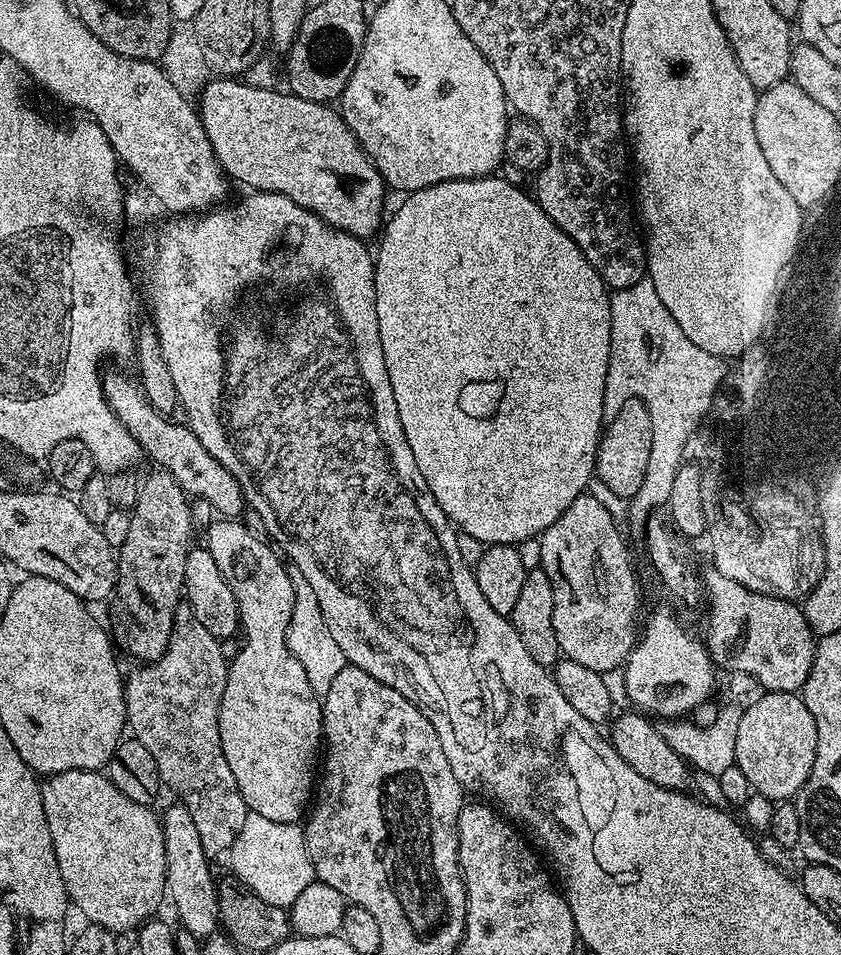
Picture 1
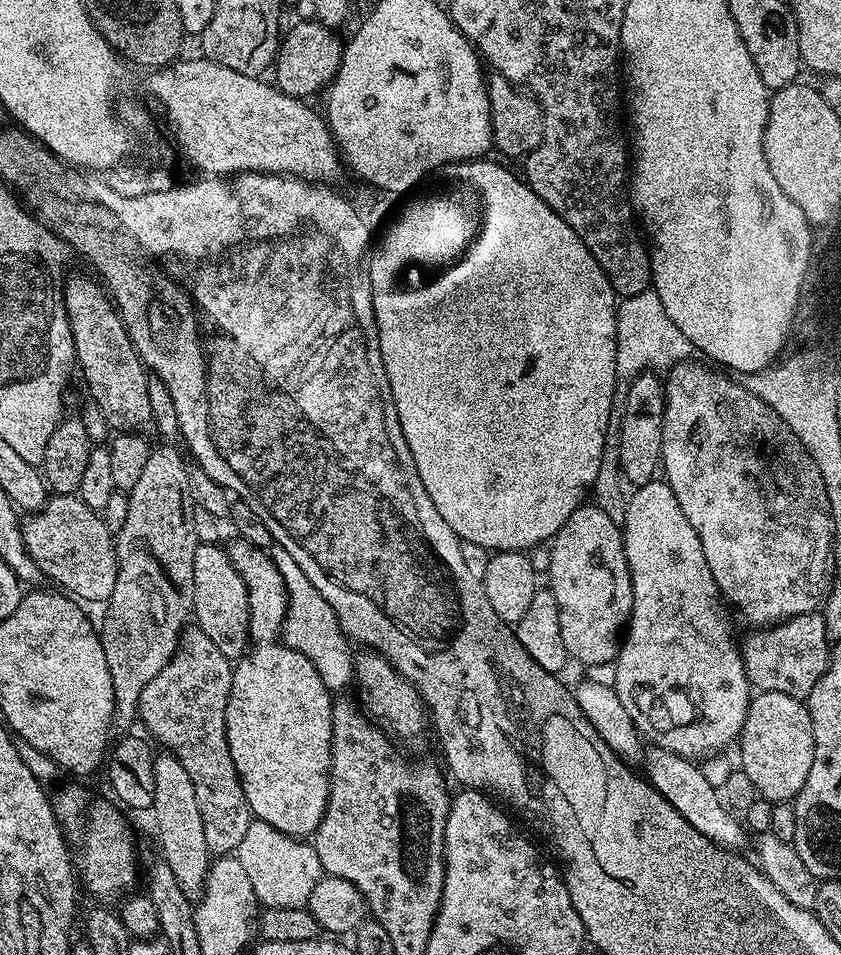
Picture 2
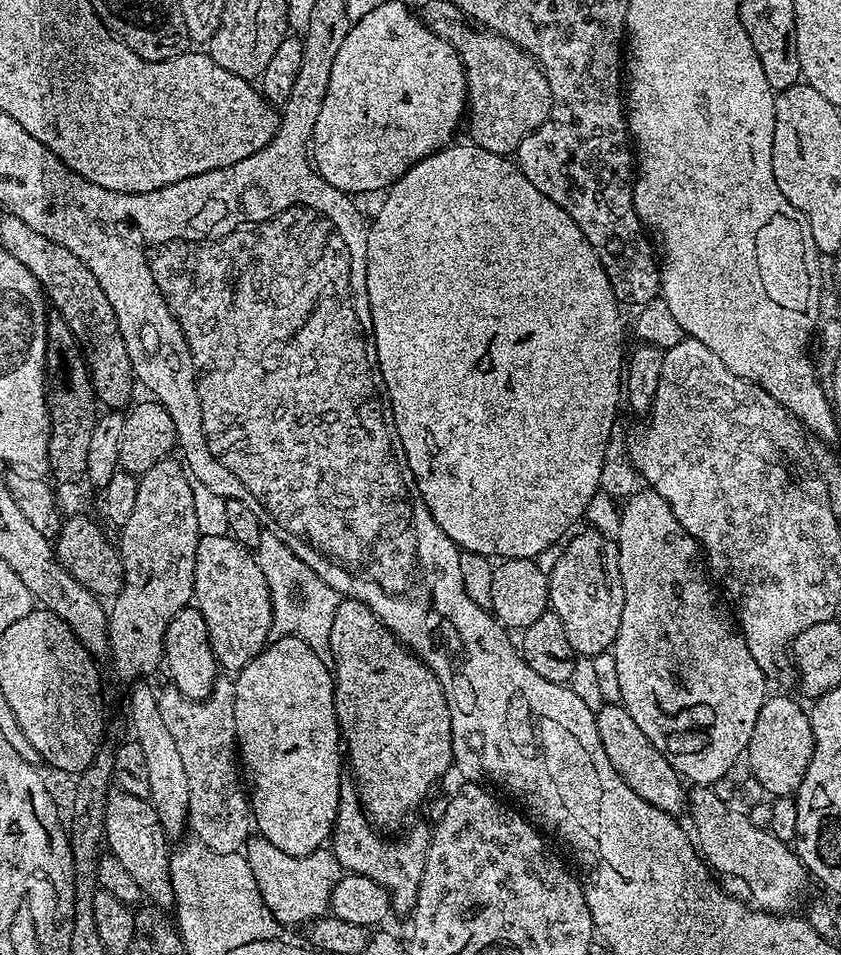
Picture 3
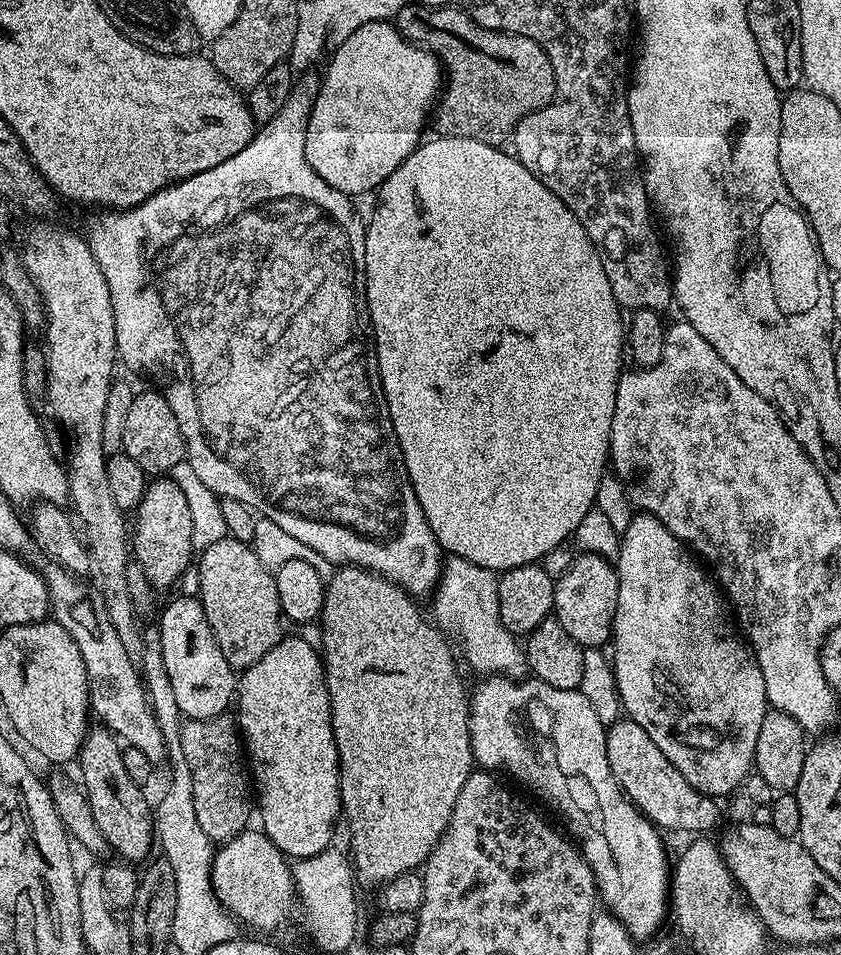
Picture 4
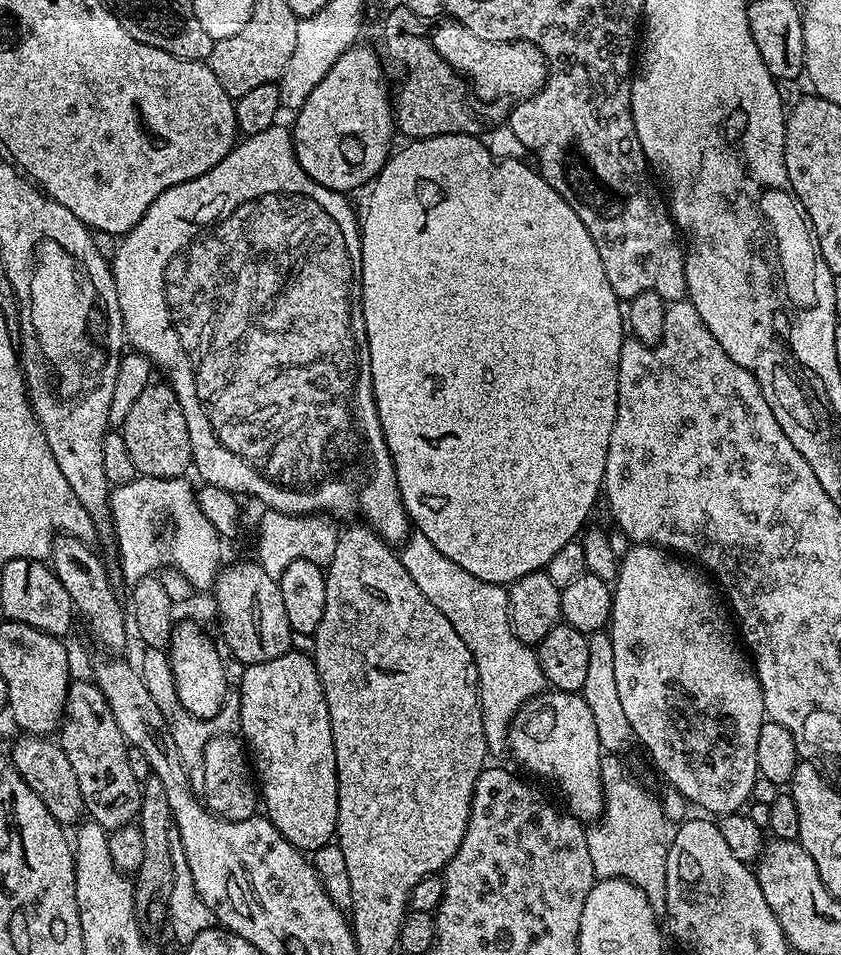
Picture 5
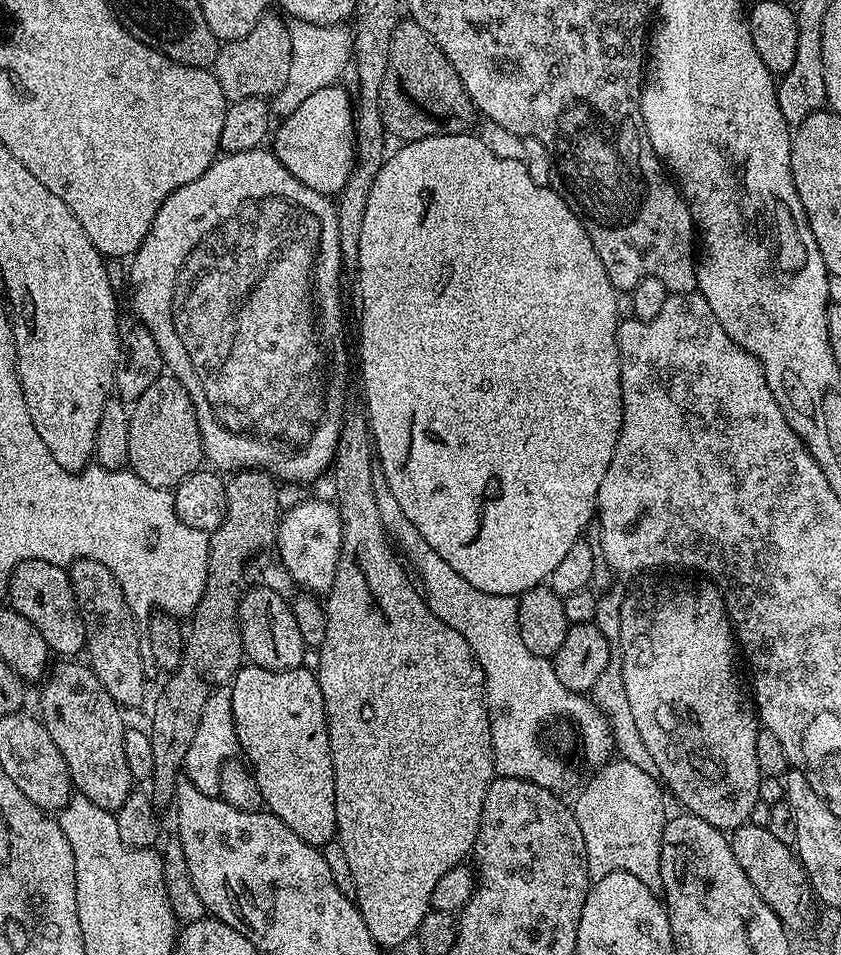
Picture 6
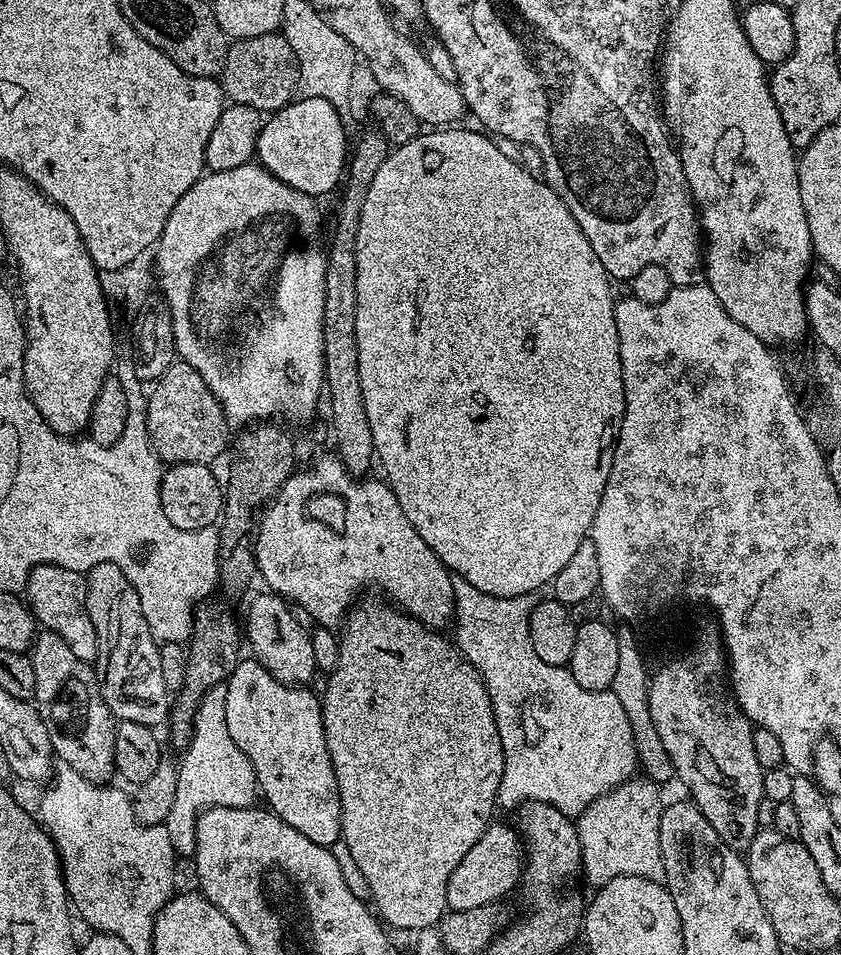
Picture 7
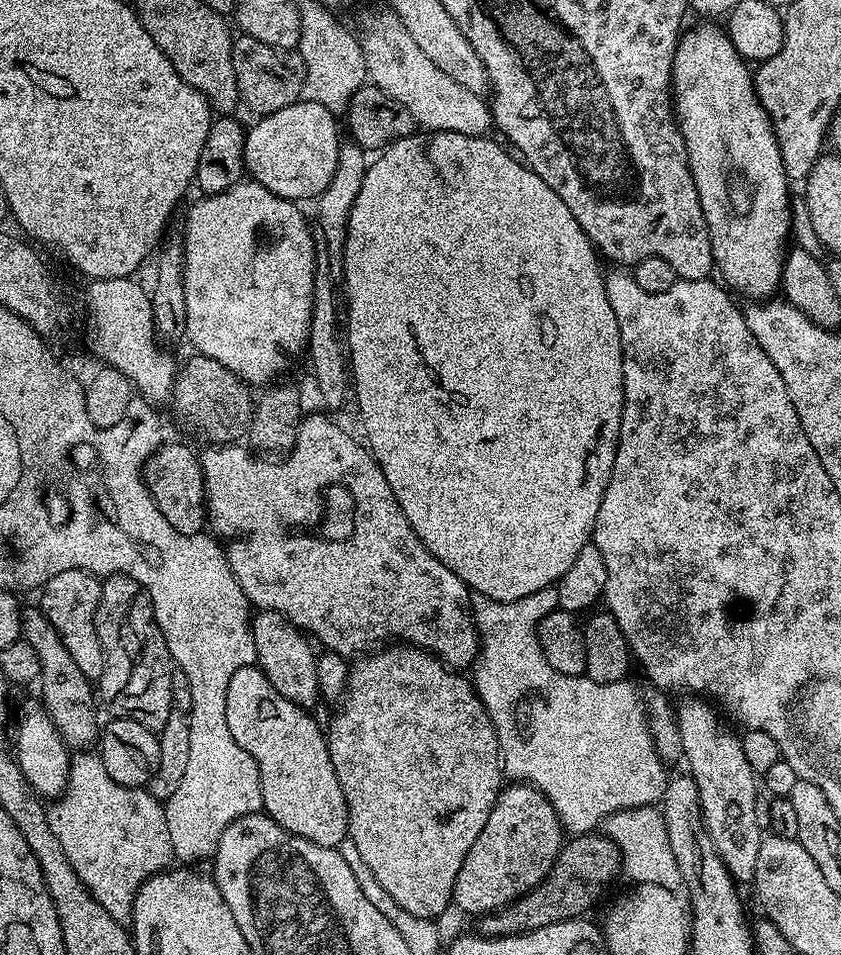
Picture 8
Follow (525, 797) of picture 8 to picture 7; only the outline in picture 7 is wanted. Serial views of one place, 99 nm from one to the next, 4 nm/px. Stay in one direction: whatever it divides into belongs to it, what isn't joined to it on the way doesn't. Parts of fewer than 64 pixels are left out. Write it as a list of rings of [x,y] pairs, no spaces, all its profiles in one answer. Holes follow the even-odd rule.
[[[493,822],[487,830],[466,850],[466,858],[458,862],[454,874],[446,882],[446,902],[453,912],[458,910],[478,910],[488,904],[505,899],[504,895],[522,880],[522,869],[526,853],[522,847],[522,837],[511,823]],[[509,824],[509,825],[508,825]]]

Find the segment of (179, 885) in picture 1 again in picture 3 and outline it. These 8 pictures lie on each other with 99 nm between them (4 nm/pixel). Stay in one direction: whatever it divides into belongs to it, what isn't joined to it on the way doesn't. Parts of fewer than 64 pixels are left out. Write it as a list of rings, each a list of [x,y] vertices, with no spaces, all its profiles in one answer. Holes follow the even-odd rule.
[[[141,678],[131,685],[132,694],[128,698],[128,712],[132,715],[131,735],[142,746],[150,777],[150,794],[158,822],[170,838],[176,838],[188,828],[188,807],[190,806],[190,781],[186,778],[186,765],[178,751],[174,737],[166,727],[162,713],[158,711],[158,692],[148,685],[147,679]]]

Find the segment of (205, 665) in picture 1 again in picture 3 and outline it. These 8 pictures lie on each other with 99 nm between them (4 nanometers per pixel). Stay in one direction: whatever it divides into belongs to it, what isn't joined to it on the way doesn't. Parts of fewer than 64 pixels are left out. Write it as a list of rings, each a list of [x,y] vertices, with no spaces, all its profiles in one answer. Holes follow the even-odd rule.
[[[217,679],[212,692],[204,700],[188,700],[176,689],[168,686],[158,695],[158,711],[162,713],[166,727],[178,745],[182,762],[186,765],[186,778],[190,781],[190,806],[188,807],[188,828],[191,835],[201,840],[210,850],[220,854],[239,852],[247,845],[254,821],[250,815],[250,796],[240,785],[242,768],[238,763],[238,745],[236,742],[236,723],[234,722],[235,683],[231,679]]]

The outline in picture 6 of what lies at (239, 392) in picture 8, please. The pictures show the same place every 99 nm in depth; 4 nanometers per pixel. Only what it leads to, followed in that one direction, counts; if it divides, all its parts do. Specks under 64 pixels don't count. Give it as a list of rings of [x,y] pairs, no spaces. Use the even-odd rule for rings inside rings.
[[[161,374],[146,389],[146,394],[142,394],[142,398],[138,398],[131,405],[128,425],[130,426],[130,450],[127,467],[138,478],[142,478],[142,482],[150,486],[175,489],[177,484],[182,483],[190,473],[197,471],[205,463],[206,457],[198,430],[198,418],[190,402],[190,394],[186,394],[182,382],[178,382],[171,374]]]

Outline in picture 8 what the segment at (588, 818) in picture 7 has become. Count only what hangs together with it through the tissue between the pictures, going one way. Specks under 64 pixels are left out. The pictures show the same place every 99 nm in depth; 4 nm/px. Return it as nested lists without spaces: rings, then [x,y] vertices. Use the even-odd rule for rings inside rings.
[[[634,807],[615,812],[607,817],[602,828],[618,846],[621,869],[625,877],[632,879],[630,881],[636,884],[652,883],[673,891],[681,887],[681,872],[674,852],[669,848],[664,815],[657,807]]]

